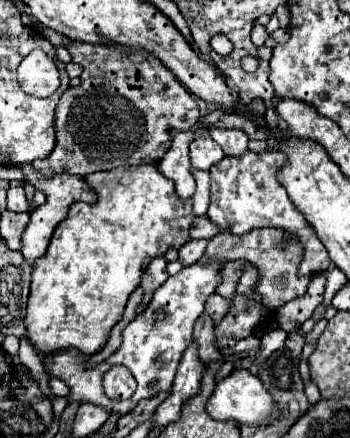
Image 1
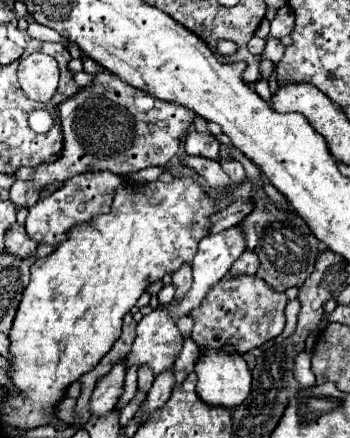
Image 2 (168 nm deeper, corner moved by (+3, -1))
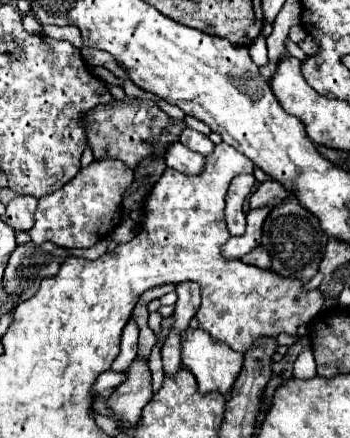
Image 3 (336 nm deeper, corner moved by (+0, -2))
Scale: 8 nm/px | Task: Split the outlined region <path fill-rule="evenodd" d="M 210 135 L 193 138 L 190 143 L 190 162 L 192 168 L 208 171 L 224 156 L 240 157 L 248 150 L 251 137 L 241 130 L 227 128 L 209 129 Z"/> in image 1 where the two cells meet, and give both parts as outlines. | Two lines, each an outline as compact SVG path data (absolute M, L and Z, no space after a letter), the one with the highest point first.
M212 128L209 129L209 133L216 145L219 145L219 148L222 149L224 156L240 157L248 150L247 143L251 137L248 137L241 130Z
M201 135L193 138L190 143L190 162L192 168L208 171L212 165L219 163L224 159L224 154L219 145L216 145L215 140L210 135Z

